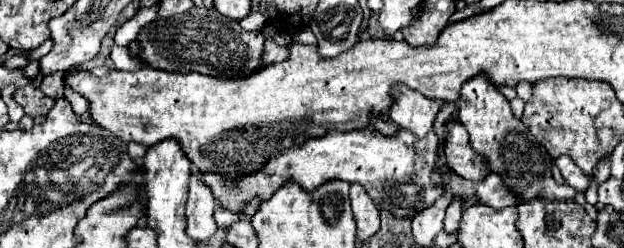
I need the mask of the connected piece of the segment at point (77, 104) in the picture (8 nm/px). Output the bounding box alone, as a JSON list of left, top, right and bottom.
[63,87,89,117]

